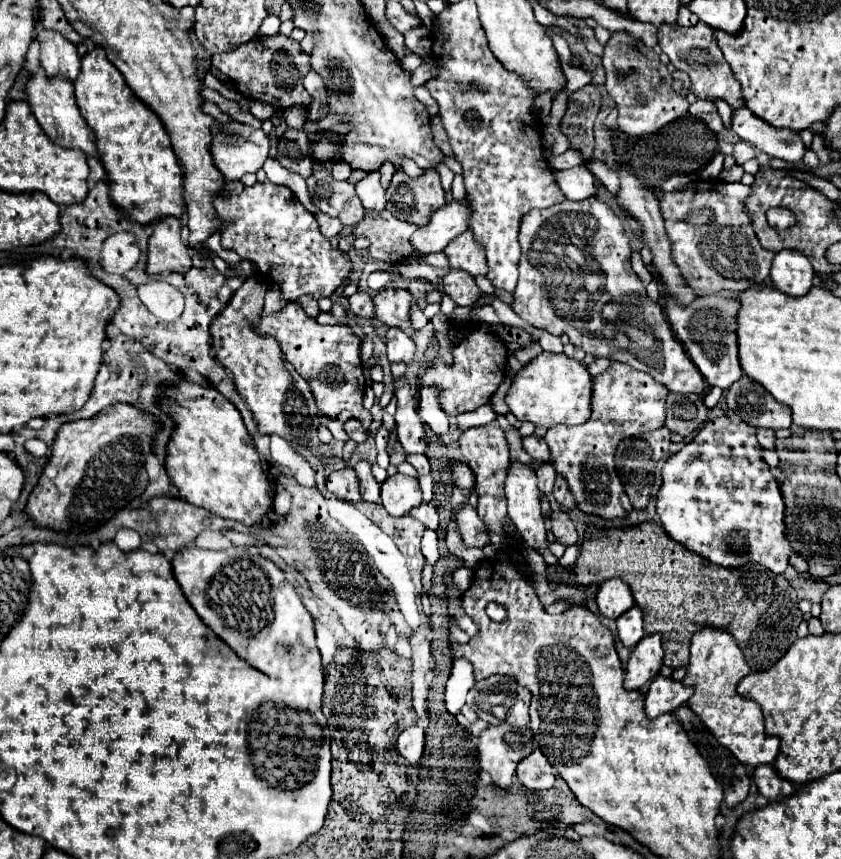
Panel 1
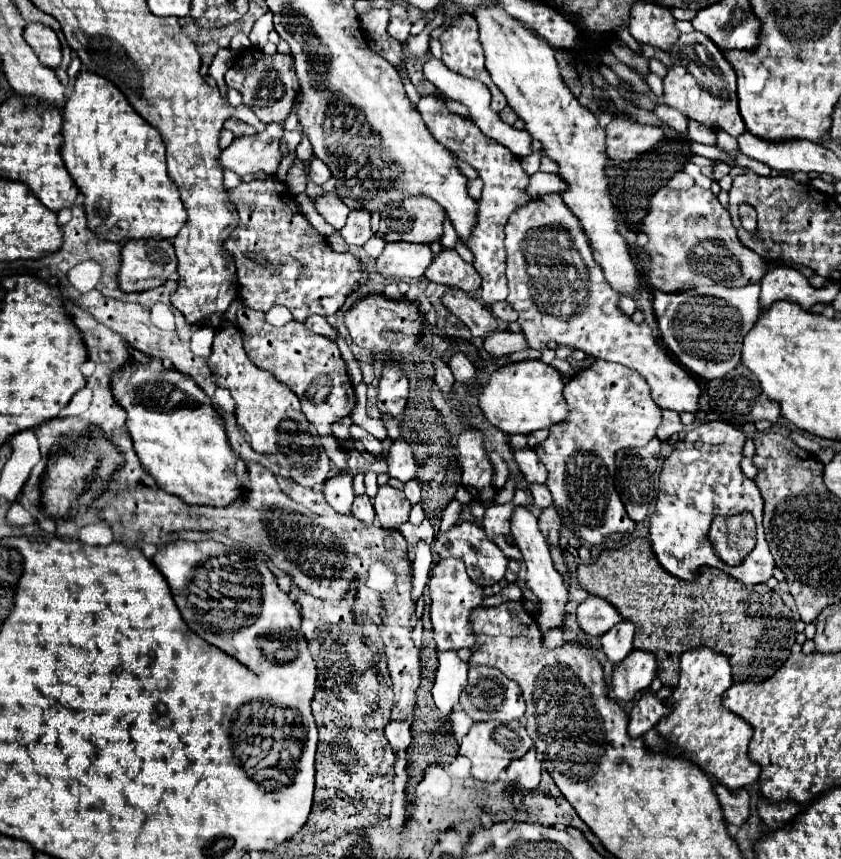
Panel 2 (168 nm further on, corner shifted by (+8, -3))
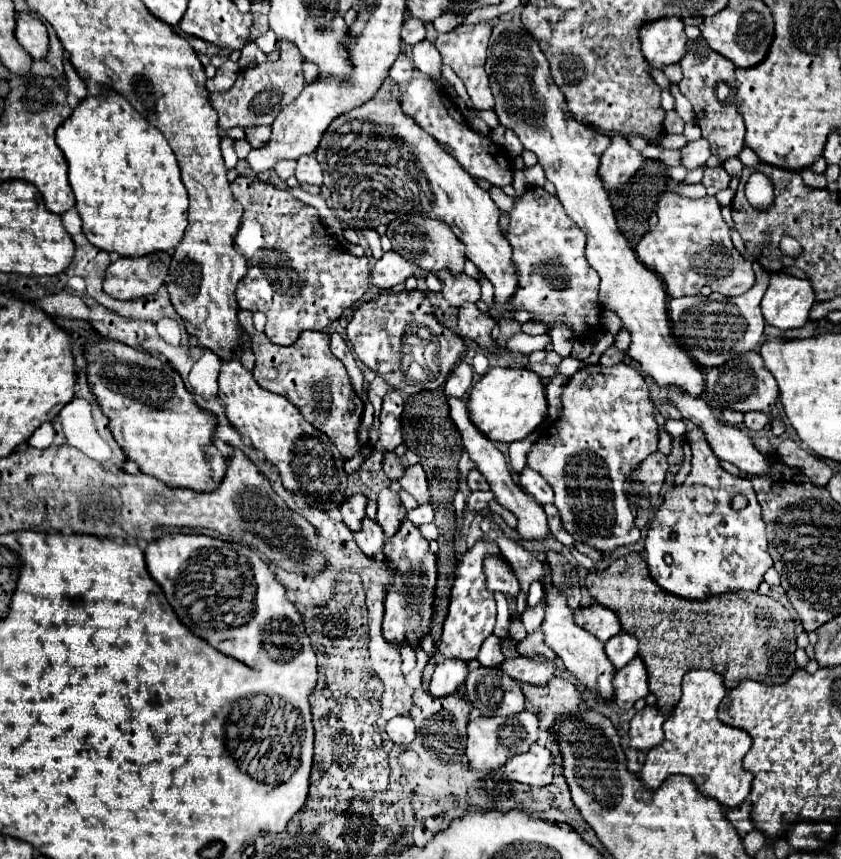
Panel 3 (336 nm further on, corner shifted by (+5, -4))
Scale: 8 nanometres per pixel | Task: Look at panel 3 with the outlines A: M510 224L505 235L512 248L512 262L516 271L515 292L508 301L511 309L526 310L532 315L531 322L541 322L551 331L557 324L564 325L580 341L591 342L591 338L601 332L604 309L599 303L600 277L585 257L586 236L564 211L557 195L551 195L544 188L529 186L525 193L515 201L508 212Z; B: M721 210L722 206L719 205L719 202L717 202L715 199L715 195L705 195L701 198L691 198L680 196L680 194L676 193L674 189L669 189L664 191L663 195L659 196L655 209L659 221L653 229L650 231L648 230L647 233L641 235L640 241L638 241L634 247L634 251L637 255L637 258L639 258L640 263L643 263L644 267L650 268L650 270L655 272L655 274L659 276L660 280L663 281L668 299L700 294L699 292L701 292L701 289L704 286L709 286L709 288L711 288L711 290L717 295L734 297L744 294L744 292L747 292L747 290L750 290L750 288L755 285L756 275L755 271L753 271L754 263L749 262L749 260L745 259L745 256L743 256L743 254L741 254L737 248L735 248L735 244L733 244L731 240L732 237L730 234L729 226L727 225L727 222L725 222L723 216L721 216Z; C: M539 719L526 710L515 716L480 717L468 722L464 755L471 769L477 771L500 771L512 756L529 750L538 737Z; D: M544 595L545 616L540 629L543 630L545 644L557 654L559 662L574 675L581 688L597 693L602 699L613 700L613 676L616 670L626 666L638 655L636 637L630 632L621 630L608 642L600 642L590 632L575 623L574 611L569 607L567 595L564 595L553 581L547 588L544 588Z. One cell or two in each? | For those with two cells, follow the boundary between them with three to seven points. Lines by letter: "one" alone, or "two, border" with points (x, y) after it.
A: one
B: one
C: one
D: two, border (604, 643), (604, 654), (616, 669)

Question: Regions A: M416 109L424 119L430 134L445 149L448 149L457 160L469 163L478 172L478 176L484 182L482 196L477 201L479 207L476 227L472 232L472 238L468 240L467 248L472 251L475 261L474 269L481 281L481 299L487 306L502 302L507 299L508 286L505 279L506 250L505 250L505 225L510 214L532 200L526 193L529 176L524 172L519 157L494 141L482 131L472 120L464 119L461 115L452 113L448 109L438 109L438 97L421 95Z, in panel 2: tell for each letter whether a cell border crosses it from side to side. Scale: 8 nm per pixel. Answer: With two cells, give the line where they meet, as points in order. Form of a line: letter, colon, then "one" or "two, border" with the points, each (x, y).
A: one

